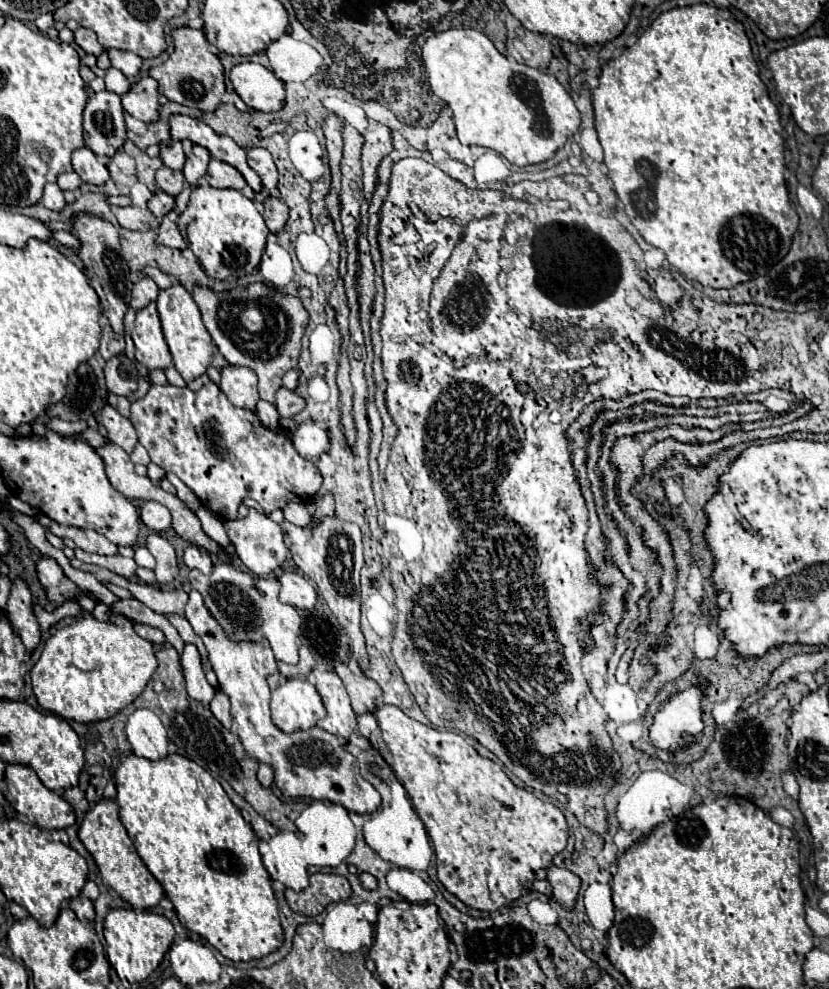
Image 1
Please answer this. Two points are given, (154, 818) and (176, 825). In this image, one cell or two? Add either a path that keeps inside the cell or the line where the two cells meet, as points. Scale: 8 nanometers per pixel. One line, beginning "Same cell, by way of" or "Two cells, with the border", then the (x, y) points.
Same cell, by way of (159, 828)

